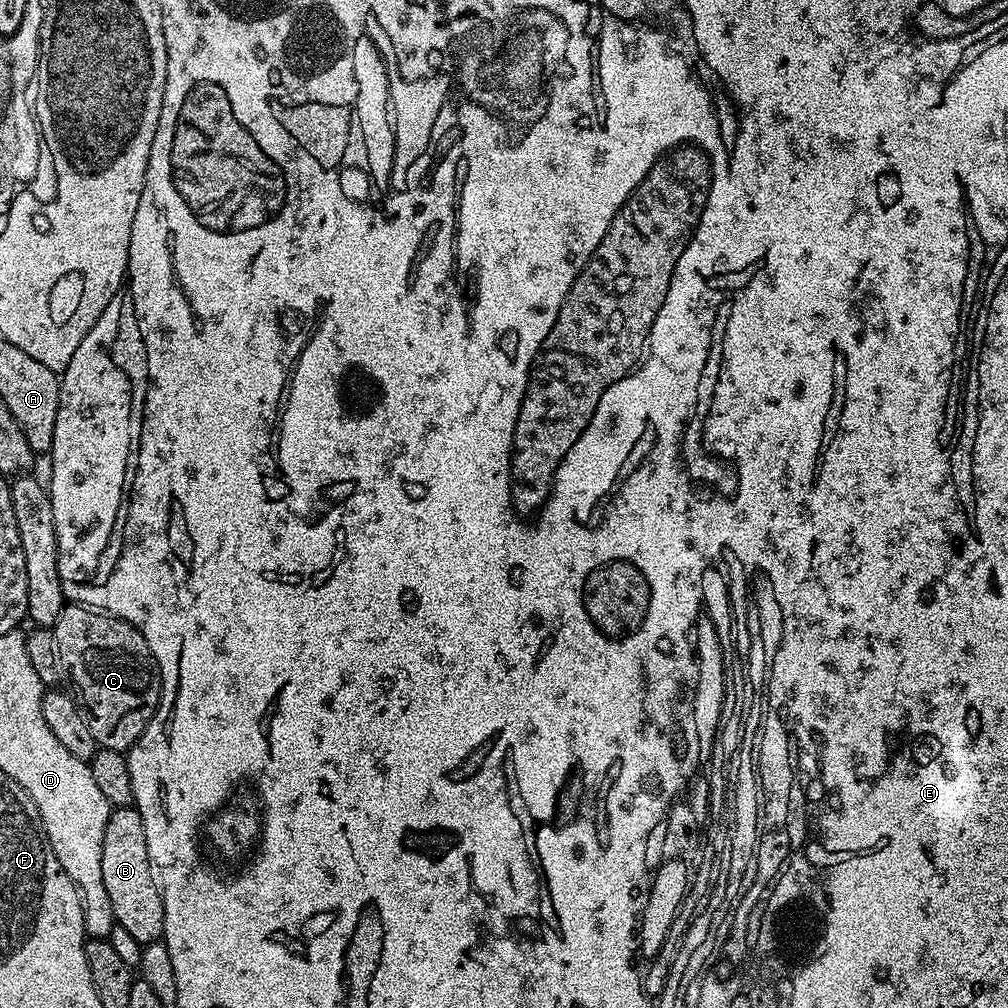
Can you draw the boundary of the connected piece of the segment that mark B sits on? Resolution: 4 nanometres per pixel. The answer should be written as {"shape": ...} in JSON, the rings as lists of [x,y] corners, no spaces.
{"shape":[[[134,806],[113,807],[106,822],[106,838],[102,838],[102,886],[106,886],[110,906],[114,906],[114,918],[117,924],[120,924],[141,946],[153,944],[163,937],[164,899],[160,893],[158,877],[146,850],[146,826],[142,826],[142,818]]]}

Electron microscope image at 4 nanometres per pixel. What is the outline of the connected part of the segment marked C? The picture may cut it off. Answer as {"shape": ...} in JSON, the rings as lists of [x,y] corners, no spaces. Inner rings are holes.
{"shape":[[[71,602],[58,614],[54,631],[62,666],[72,676],[97,745],[127,753],[160,704],[160,671],[146,638],[130,622]]]}

